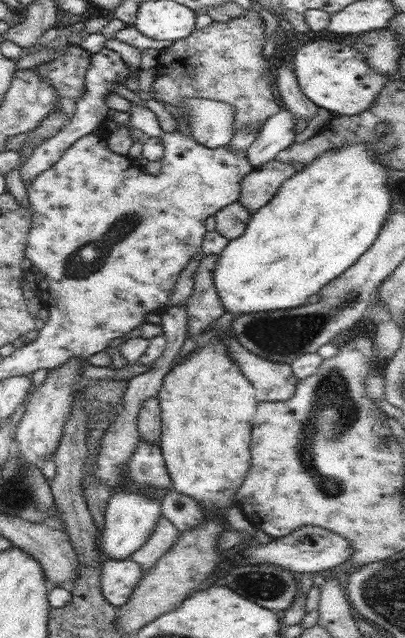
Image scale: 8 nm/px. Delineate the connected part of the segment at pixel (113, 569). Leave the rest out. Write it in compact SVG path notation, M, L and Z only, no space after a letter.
M104 558L100 578L103 599L115 608L121 607L132 596L141 577L143 570L134 560Z

